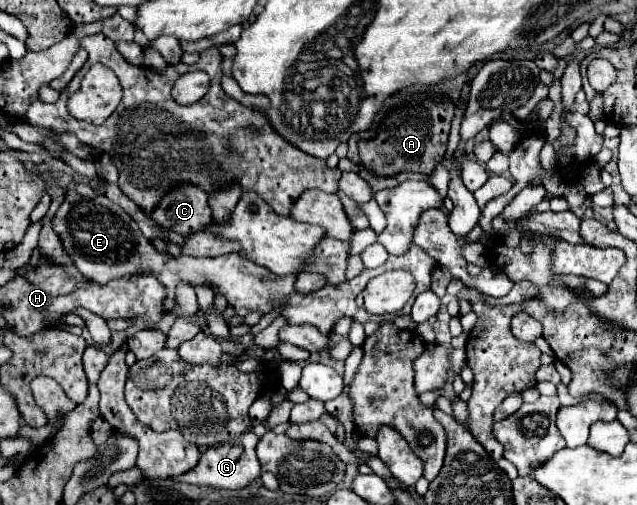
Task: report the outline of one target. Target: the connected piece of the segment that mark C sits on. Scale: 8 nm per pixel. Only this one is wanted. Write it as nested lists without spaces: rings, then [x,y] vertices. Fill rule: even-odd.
[[[178,186],[178,190],[170,190],[170,194],[162,198],[150,218],[168,232],[190,236],[210,226],[212,212],[208,196],[198,190],[198,186]]]

